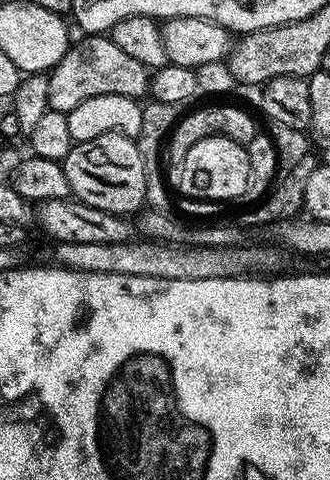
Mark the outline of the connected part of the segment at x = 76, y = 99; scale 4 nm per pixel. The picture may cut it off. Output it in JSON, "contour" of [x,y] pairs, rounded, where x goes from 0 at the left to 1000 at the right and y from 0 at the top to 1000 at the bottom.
{"contour":[[[270,69],[245,92],[212,96],[209,106],[145,150],[148,229],[206,235],[227,219],[252,219],[264,202],[358,198],[415,206],[442,196],[455,150],[409,119],[394,119],[348,94],[318,69]]]}

